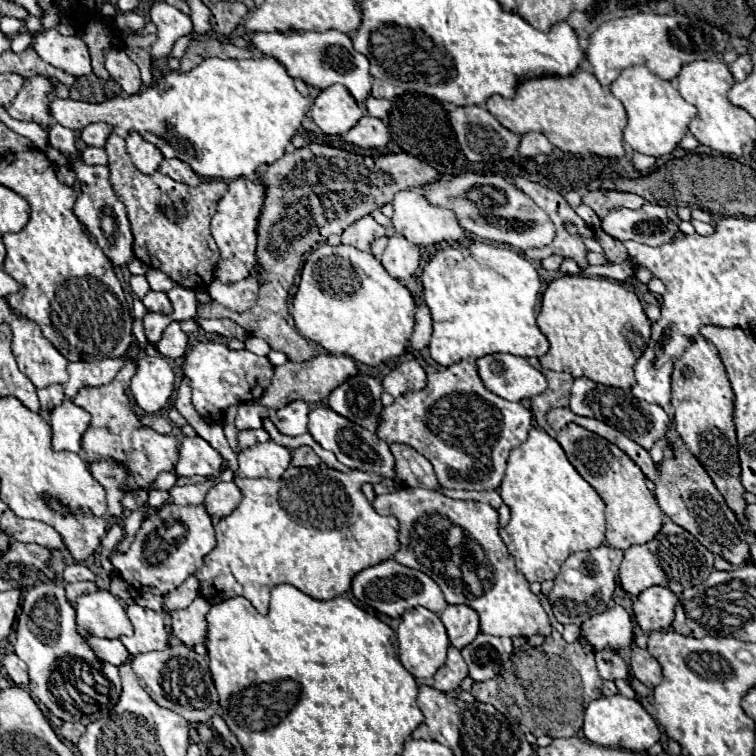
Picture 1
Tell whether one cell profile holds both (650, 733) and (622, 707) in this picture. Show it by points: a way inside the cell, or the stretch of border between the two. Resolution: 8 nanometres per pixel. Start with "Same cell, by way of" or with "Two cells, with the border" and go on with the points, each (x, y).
Same cell, by way of (646, 720)

